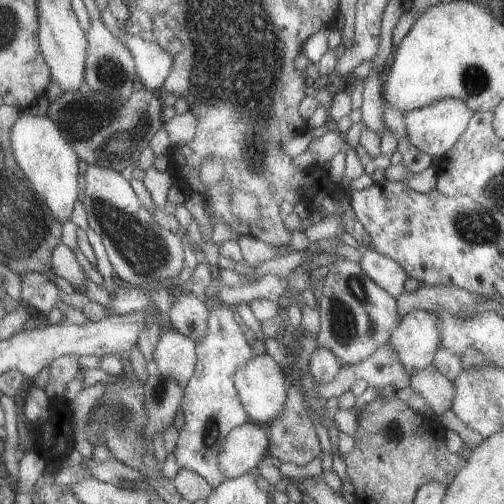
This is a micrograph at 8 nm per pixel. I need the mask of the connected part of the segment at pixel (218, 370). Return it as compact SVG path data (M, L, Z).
M212 307L205 320L204 336L194 342L194 367L187 384L182 388L181 414L183 426L177 436L177 444L172 450L173 458L180 470L195 472L212 487L218 486L224 479L221 472L215 467L216 455L221 447L223 438L229 430L248 421L246 413L241 407L234 388L234 375L253 357L249 346L249 334L240 322L235 323L233 312L235 309L225 307Z

